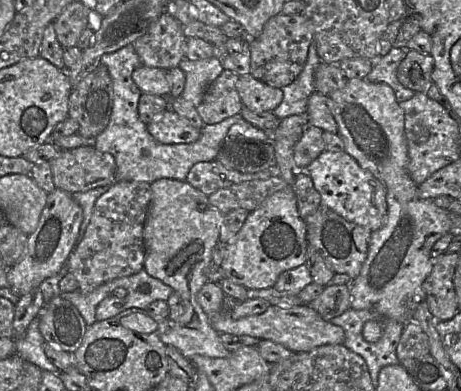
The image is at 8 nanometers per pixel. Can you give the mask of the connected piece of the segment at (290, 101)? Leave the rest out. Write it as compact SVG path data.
M313 40L309 47L307 61L302 72L292 84L281 88L283 100L273 111L275 116L282 120L289 116L307 113L308 99L315 92L315 70L320 63L321 59Z

